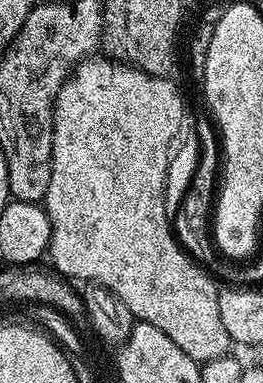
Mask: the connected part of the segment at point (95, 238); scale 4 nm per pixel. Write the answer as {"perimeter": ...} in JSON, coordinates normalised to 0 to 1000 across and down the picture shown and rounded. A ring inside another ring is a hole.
{"perimeter":[[[331,149],[297,167],[266,191],[266,204],[243,211],[243,222],[228,232],[228,243],[213,253],[205,266],[205,355],[198,358],[198,465],[183,473],[183,504],[167,522],[167,538],[183,567],[190,569],[190,585],[198,587],[198,608],[190,611],[190,653],[183,658],[183,676],[194,676],[202,705],[217,715],[240,723],[262,723],[281,728],[331,728],[323,736],[342,744],[369,744],[380,749],[403,749],[426,765],[441,765],[441,775],[456,775],[456,786],[471,786],[471,796],[487,796],[487,807],[510,820],[513,836],[559,843],[563,849],[593,849],[593,859],[608,859],[608,869],[639,869],[639,880],[654,880],[654,890],[669,890],[669,901],[684,901],[684,911],[700,911],[700,922],[715,922],[715,932],[741,937],[757,953],[787,948],[798,937],[817,937],[840,927],[863,924],[878,914],[882,888],[867,880],[867,859],[852,859],[852,846],[837,838],[837,796],[829,794],[829,765],[837,757],[833,742],[821,744],[776,710],[764,708],[757,689],[741,679],[726,676],[703,655],[692,653],[692,637],[677,632],[662,595],[631,601],[627,564],[616,554],[616,462],[620,439],[631,431],[631,376],[635,360],[662,350],[662,334],[677,326],[681,308],[681,258],[677,251],[696,243],[684,235],[681,219],[669,214],[654,227],[646,219],[665,211],[646,201],[620,201],[608,196],[567,196],[559,185],[540,185],[525,175],[498,175],[490,164],[452,164],[414,149]]]}

